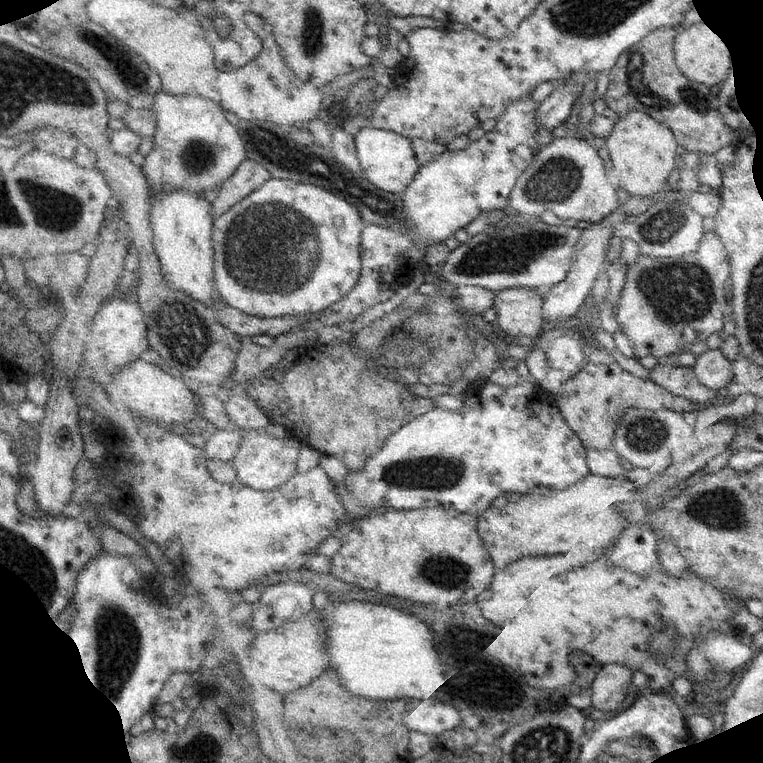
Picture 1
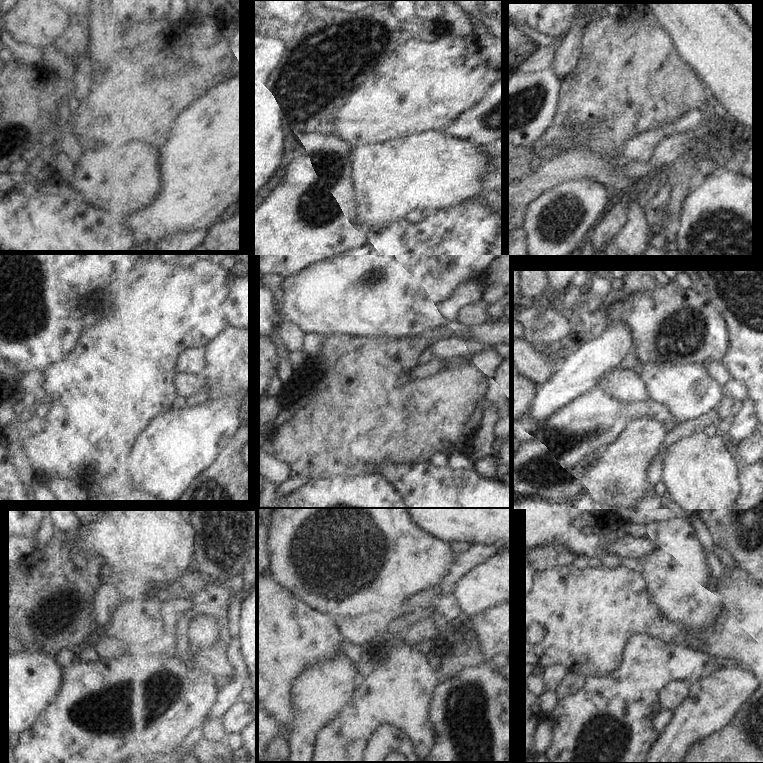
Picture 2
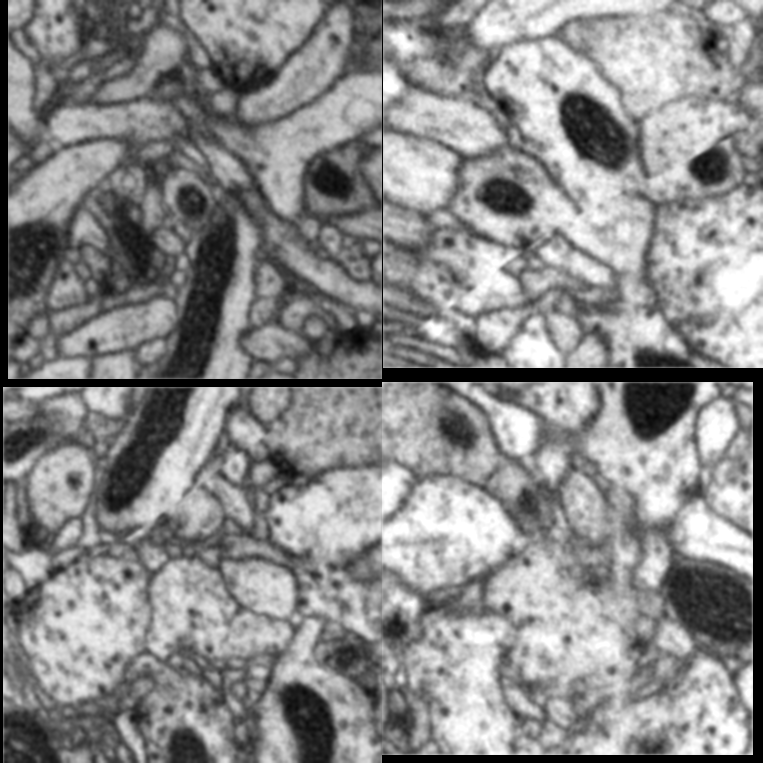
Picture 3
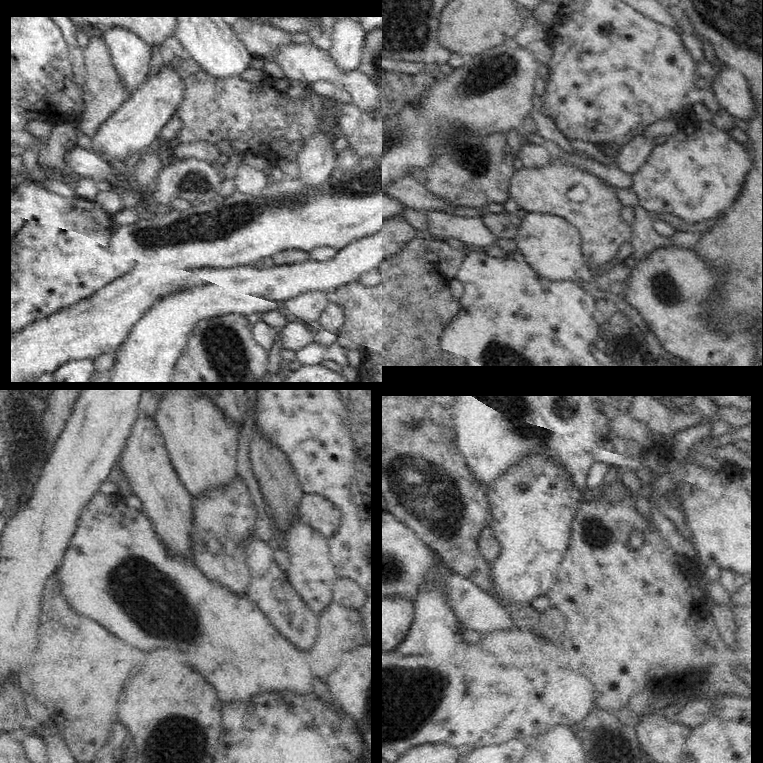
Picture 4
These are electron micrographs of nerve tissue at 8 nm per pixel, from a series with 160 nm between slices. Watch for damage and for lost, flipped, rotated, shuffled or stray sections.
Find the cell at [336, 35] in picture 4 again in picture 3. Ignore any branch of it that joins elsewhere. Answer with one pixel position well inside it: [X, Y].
[130, 326]

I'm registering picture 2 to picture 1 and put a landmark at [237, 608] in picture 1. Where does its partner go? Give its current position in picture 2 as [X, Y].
[130, 242]

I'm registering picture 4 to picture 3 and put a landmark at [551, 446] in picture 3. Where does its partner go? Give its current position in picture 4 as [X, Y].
[450, 592]

